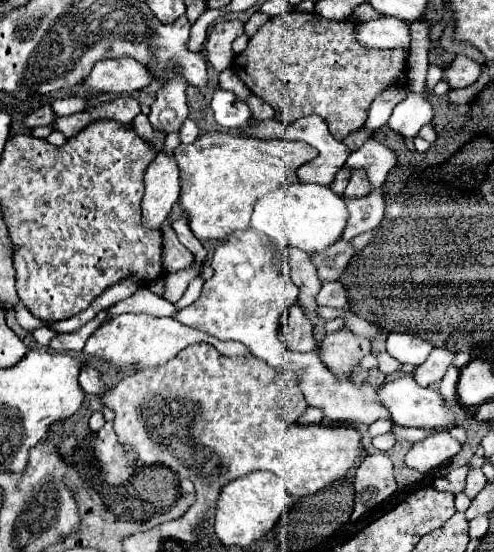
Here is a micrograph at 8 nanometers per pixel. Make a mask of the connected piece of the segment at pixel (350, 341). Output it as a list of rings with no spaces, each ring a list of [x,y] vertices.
[[[341,329],[335,333],[325,333],[317,355],[335,375],[351,375],[367,353],[371,353],[369,339],[359,337],[349,329]]]

